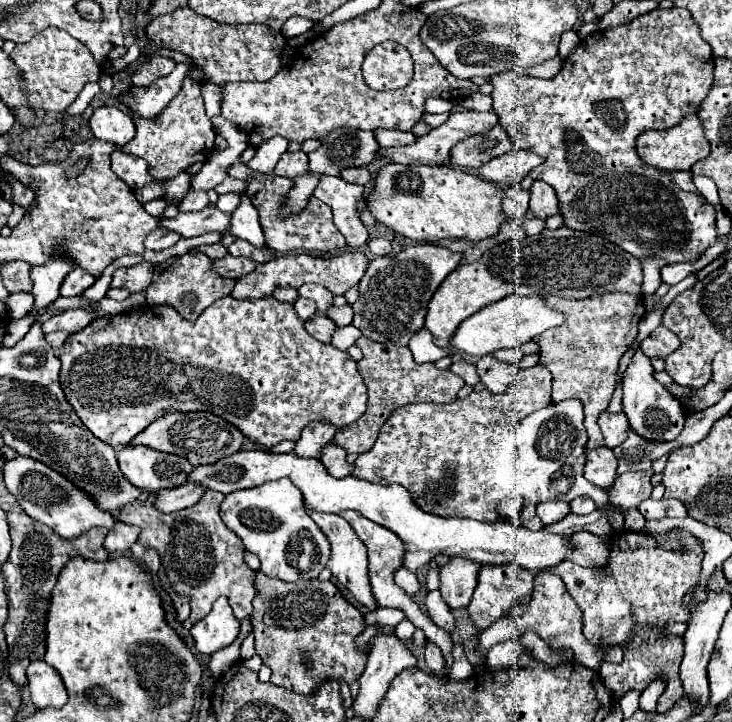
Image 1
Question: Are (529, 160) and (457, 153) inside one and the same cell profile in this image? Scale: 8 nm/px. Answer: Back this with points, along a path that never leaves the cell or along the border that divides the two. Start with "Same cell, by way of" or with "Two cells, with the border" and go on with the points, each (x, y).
Two cells, with the border (478, 170), (481, 165), (488, 163), (495, 157), (499, 157), (499, 155), (508, 153), (514, 148)

